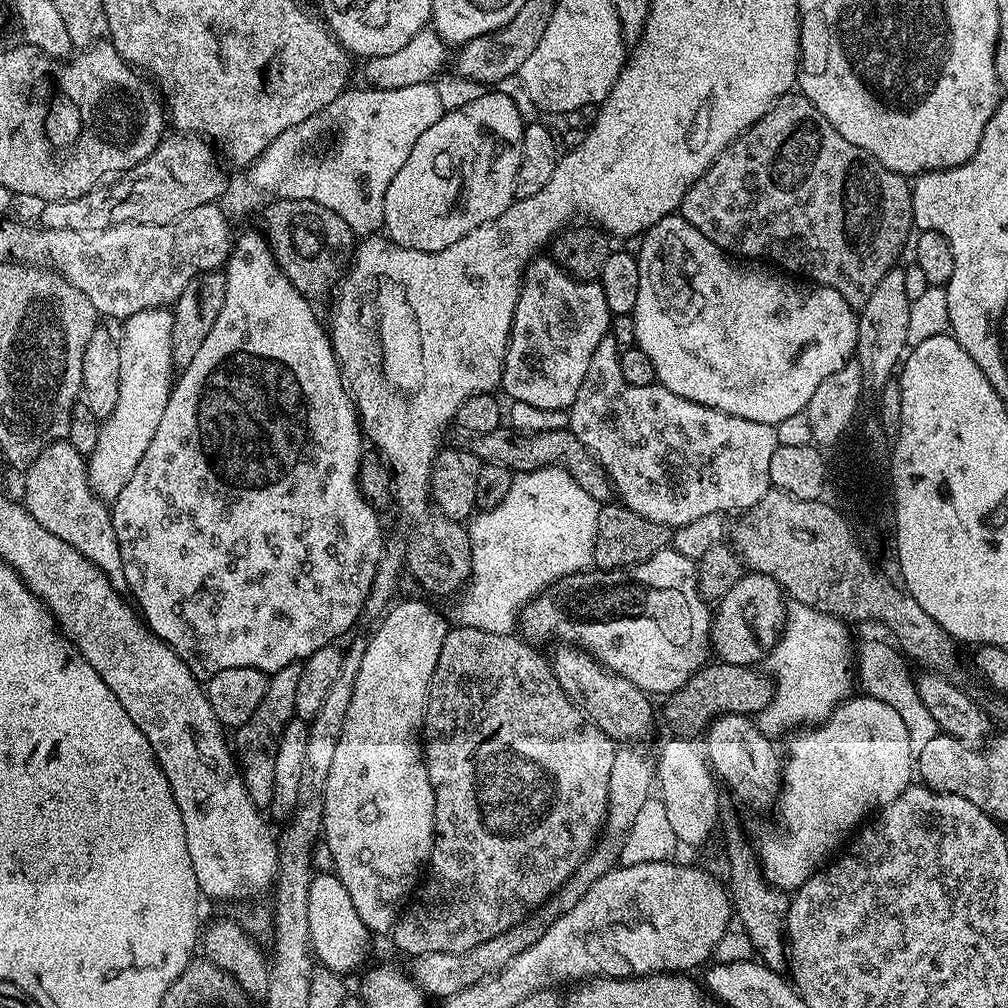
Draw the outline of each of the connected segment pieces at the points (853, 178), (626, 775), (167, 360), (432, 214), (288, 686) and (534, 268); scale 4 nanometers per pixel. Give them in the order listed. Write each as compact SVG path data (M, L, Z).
M802 94L781 96L767 114L758 118L758 122L754 122L754 126L750 126L739 138L730 142L730 146L726 146L726 150L722 150L716 161L700 175L698 182L694 182L694 186L690 186L678 212L686 222L690 222L690 226L694 226L694 230L702 230L702 234L706 234L706 238L710 238L710 242L718 245L723 252L736 258L757 256L760 259L757 261L760 262L773 260L776 263L773 265L779 266L785 273L795 274L805 281L838 290L838 294L842 294L842 298L846 298L848 305L857 310L864 308L866 302L870 302L870 294L874 294L878 282L882 282L882 278L886 278L886 274L891 268L897 267L899 260L896 259L899 258L900 251L903 250L904 243L908 240L908 235L910 235L910 240L914 232L912 190L909 181L900 173L882 166L882 162L878 162L870 154L866 154L858 146L846 142L846 138L842 138L842 134L838 134L838 130L834 130L834 126L830 122L826 122L824 115Z
M626 744L617 749L614 758L613 769L610 772L609 793L607 795L607 818L605 825L601 831L596 844L593 845L592 850L588 853L586 859L584 859L574 874L563 884L562 887L549 899L545 901L545 904L541 907L541 910L537 913L538 918L535 916L522 920L519 924L516 924L514 928L508 928L502 935L495 935L494 938L487 939L486 942L479 943L478 946L474 946L473 950L464 952L435 952L434 954L422 955L415 957L412 961L412 968L410 967L410 975L417 985L423 991L432 997L432 995L438 997L438 1000L445 1000L452 997L454 994L461 993L462 990L469 989L470 986L477 985L478 982L488 980L492 976L496 976L505 968L518 954L529 949L542 936L545 928L548 927L553 921L555 921L562 914L570 910L571 907L576 906L583 894L590 890L590 886L594 882L598 882L602 878L603 874L606 874L610 869L619 865L620 856L622 852L622 846L625 845L625 839L628 837L630 830L634 826L634 821L638 818L638 814L645 811L647 807L647 800L650 796L650 790L654 788L657 783L656 778L656 761L657 757L644 750L643 745L640 744Z
M167 307L162 308L147 308L138 314L128 317L123 321L122 328L124 333L118 336L120 345L120 389L118 390L118 406L114 406L114 410L106 418L106 422L101 423L100 433L98 434L98 444L94 446L91 456L87 457L88 465L88 481L93 492L105 502L111 502L118 498L118 494L122 494L122 486L126 486L126 482L130 482L130 474L134 474L134 469L137 468L138 462L142 462L142 454L146 454L146 449L150 446L150 441L153 440L154 434L158 431L158 422L162 422L162 410L166 410L168 405L168 396L172 392L174 383L174 369L172 367L172 314Z
M500 90L481 91L484 92L481 96L466 101L461 108L456 108L453 112L452 109L445 111L444 116L438 118L438 122L434 122L434 126L430 126L430 130L426 130L426 134L422 134L422 138L418 138L418 142L414 142L414 150L410 150L410 158L406 158L406 166L402 166L402 170L398 170L398 174L394 174L394 182L390 182L390 190L386 190L384 199L384 228L387 239L391 240L393 244L401 244L404 248L423 252L446 250L446 246L454 246L454 242L458 242L458 238L470 234L470 230L474 230L494 218L498 218L510 207L516 196L516 175L522 158L520 140L524 136L526 120L525 117L520 117L519 106L506 93L496 91Z
M300 664L282 666L282 670L271 673L262 706L254 710L254 718L250 718L250 722L234 732L234 756L238 761L238 771L244 778L244 785L254 806L261 810L267 810L274 798L274 762L278 759L278 742L282 738L282 730L296 715L294 698L298 694L299 678Z
M533 259L524 269L500 382L502 392L509 396L509 401L526 402L529 406L542 410L563 412L571 409L578 394L578 386L582 386L582 378L586 378L586 366L590 366L594 350L598 350L598 342L609 335L613 315L608 311L606 294L602 294L600 283L576 280L569 272L563 272L555 260L540 259Z

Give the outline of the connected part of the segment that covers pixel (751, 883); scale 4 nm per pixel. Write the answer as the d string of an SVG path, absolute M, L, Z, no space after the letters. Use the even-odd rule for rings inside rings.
M725 815L722 832L728 835L728 880L730 903L739 927L750 938L752 951L767 968L783 969L786 964L786 925L788 923L789 897L779 888L772 887L760 870L757 853L744 841L740 828L732 816ZM732 883L732 888L731 884Z

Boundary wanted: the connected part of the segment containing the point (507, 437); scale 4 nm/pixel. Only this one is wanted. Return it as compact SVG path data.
M501 426L490 430L490 434L478 434L468 436L466 440L468 451L473 452L476 457L485 464L494 466L506 466L514 474L521 472L533 472L539 468L564 468L598 502L608 502L613 499L614 489L612 481L609 480L606 470L578 442L578 438L568 428L562 430L550 430L549 432L518 432L508 426Z

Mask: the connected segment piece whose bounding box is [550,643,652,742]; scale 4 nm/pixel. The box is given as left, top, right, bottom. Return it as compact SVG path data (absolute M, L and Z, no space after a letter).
M561 643L556 653L551 653L550 663L558 686L585 714L617 742L640 742L652 728L652 704L649 693L644 692L634 682L603 668L597 660L582 648Z

